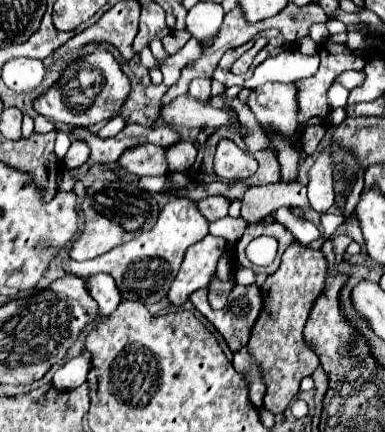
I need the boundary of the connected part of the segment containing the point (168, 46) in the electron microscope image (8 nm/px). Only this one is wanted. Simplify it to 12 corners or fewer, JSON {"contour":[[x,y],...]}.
{"contour":[[171,31],[161,39],[165,51],[175,55],[189,39],[189,31]]}

